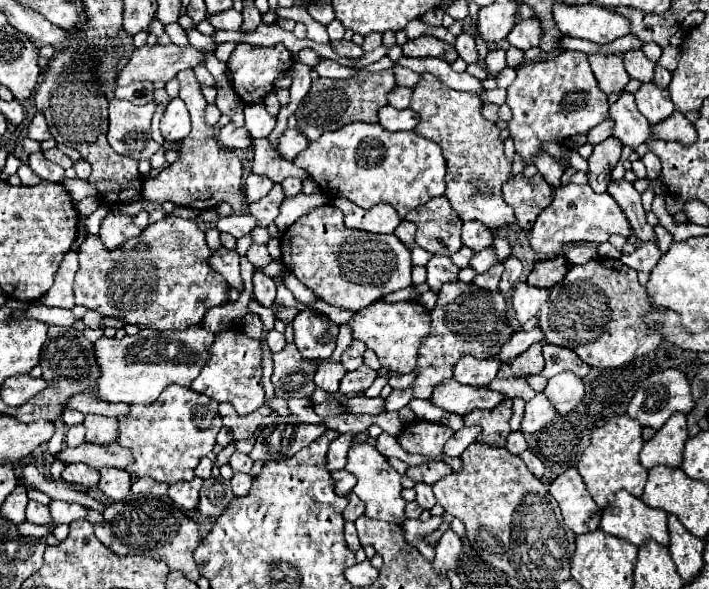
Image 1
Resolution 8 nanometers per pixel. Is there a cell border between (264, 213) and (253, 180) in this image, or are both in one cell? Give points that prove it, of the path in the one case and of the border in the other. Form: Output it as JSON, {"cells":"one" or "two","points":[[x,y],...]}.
{"cells":"two","points":[[248,204],[253,203],[253,201],[258,201],[259,199],[265,197],[265,195],[268,195],[269,191],[273,188],[274,184]]}

